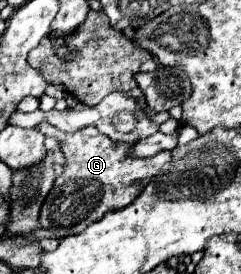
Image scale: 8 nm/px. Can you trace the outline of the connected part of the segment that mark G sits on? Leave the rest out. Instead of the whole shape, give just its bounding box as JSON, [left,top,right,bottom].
[36,122,172,238]

